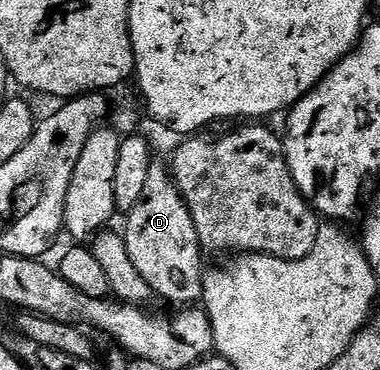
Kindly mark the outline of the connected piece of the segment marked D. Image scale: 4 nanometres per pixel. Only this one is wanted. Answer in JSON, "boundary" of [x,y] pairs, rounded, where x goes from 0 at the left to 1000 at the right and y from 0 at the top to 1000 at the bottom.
{"boundary":[[[397,438],[379,522],[329,592],[326,643],[337,695],[347,695],[347,716],[358,716],[397,789],[413,805],[418,797],[447,819],[468,819],[458,824],[518,822],[532,808],[537,681],[505,597],[505,576],[468,519],[458,476],[434,438]]]}

